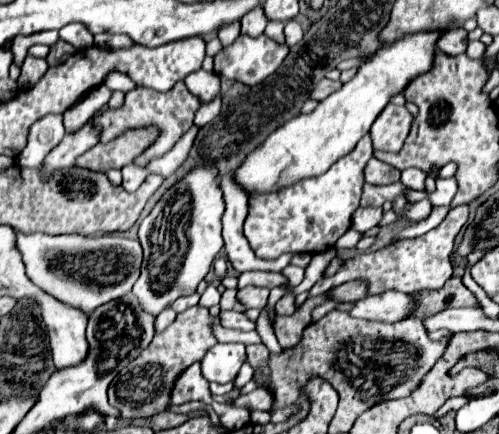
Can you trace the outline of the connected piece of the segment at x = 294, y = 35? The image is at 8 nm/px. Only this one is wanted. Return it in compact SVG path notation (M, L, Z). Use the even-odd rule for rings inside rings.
M290 20L290 22L286 22L284 34L286 34L286 44L288 44L288 46L292 46L292 44L298 44L298 42L304 38L304 30L302 30L302 26L300 26L296 20Z

